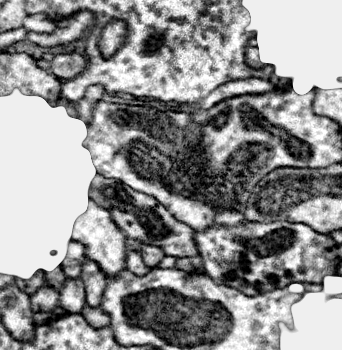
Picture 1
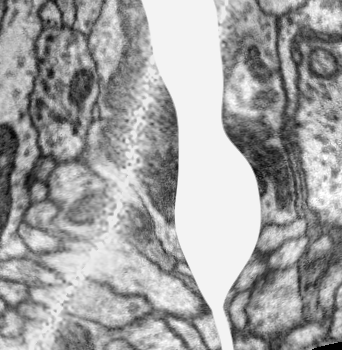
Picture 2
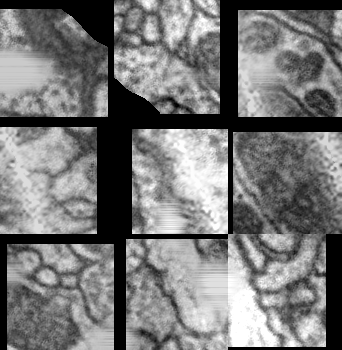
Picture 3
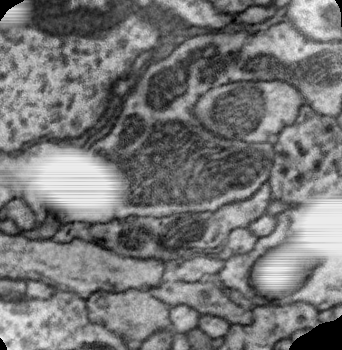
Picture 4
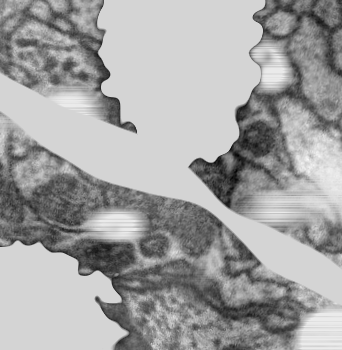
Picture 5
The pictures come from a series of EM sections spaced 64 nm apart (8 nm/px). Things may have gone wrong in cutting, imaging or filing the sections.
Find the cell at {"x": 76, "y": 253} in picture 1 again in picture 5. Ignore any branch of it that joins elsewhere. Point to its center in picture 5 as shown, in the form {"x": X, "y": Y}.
{"x": 283, "y": 24}

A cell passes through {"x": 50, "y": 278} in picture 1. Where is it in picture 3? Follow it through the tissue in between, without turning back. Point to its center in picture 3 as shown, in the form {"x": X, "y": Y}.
{"x": 132, "y": 18}

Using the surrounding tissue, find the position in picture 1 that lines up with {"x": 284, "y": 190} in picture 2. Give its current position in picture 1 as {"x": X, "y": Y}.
{"x": 130, "y": 115}

